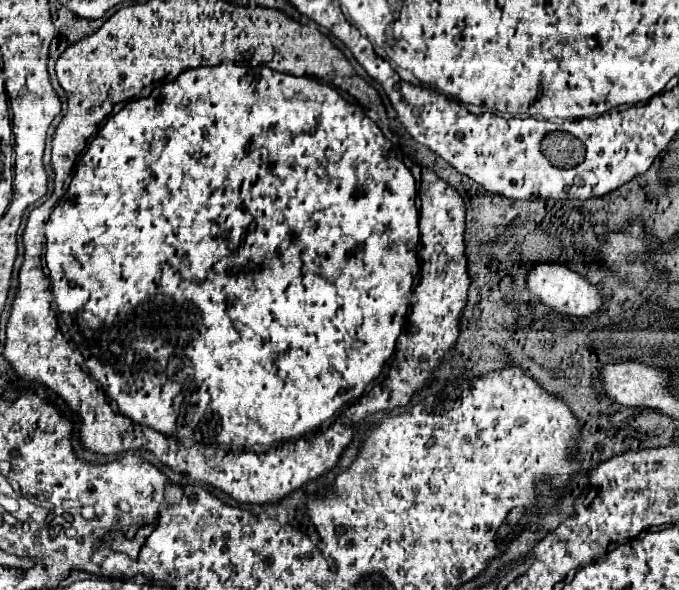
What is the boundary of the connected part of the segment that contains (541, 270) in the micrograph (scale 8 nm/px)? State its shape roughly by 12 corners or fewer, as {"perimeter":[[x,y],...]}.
{"perimeter":[[534,264],[526,288],[546,308],[588,316],[602,300],[566,266]]}

